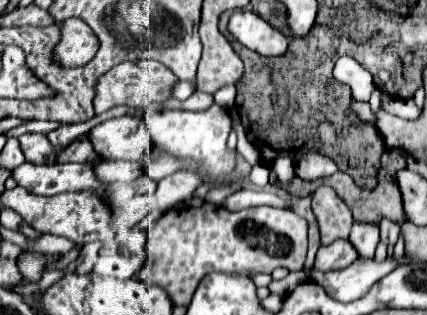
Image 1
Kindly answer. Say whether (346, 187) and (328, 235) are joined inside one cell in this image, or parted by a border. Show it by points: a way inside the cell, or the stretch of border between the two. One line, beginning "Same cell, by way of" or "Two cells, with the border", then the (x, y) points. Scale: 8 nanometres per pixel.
Two cells, with the border (312, 195), (319, 185), (334, 188), (352, 209), (355, 221)

